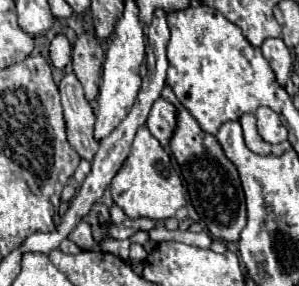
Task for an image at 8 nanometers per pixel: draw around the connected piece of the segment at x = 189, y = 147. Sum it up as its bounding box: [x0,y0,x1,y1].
[161,86,247,242]

